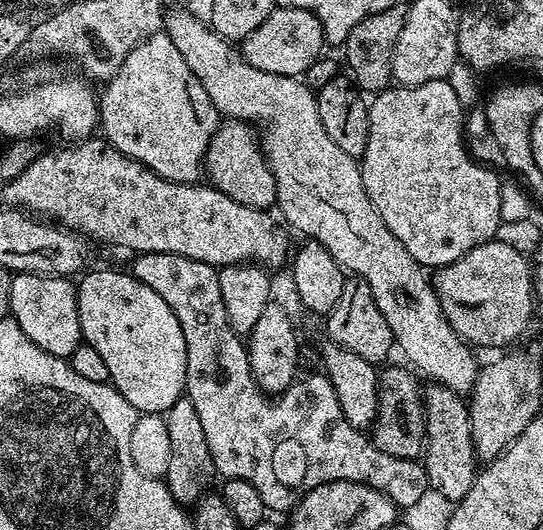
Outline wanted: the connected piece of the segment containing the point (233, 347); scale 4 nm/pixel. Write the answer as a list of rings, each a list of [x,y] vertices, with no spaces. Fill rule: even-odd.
[[[140,253],[129,266],[131,276],[141,283],[153,287],[165,303],[177,315],[181,323],[181,335],[185,335],[185,375],[187,388],[185,395],[193,403],[209,442],[209,455],[213,455],[216,474],[224,478],[245,479],[257,487],[268,510],[286,514],[295,508],[303,494],[313,487],[321,487],[330,481],[361,481],[387,496],[396,507],[406,511],[421,498],[427,489],[427,472],[418,460],[397,459],[377,451],[366,432],[352,427],[349,419],[337,403],[337,391],[330,379],[316,371],[312,377],[297,379],[281,394],[272,399],[260,389],[251,374],[251,364],[247,358],[244,338],[229,327],[229,317],[225,315],[225,303],[221,303],[221,283],[219,269],[197,259],[185,259],[185,255],[168,253]]]

